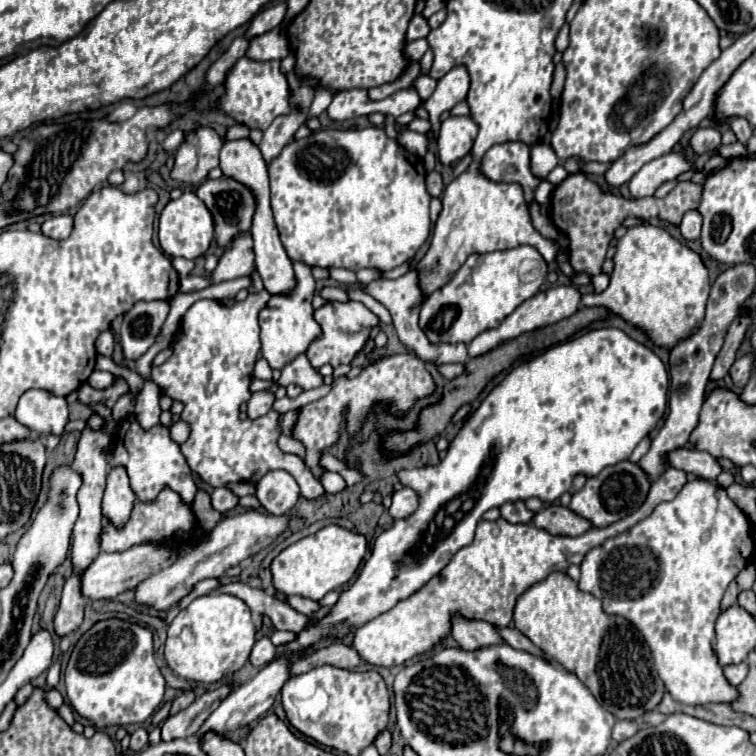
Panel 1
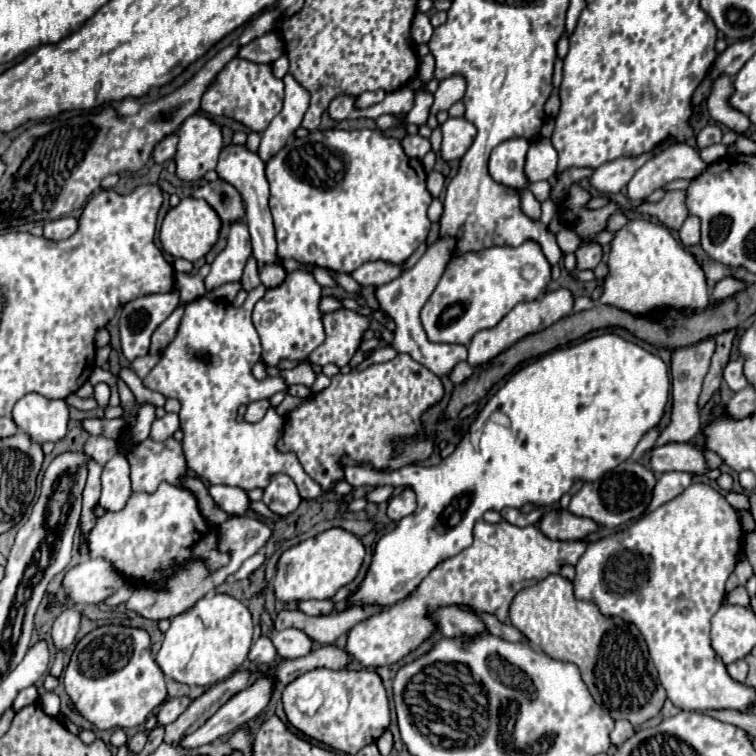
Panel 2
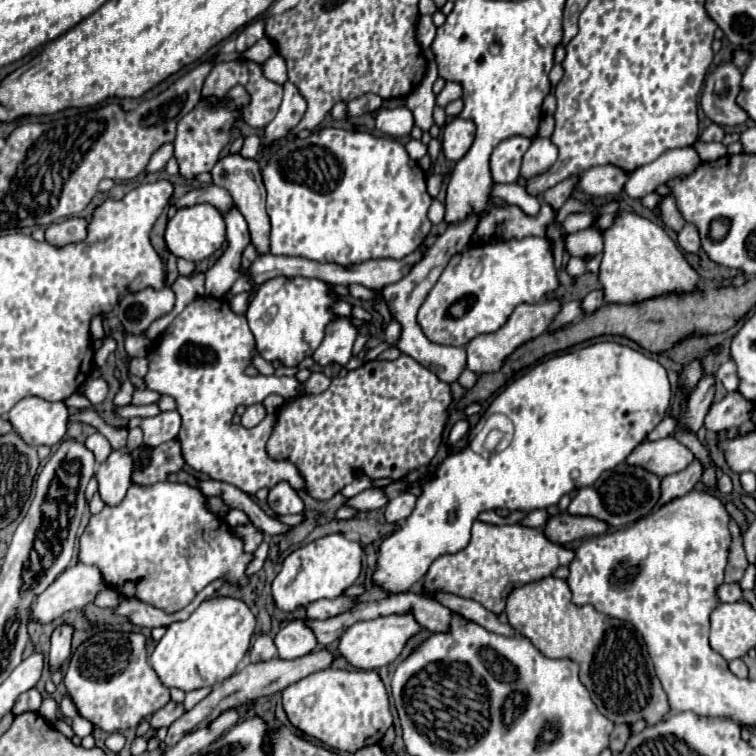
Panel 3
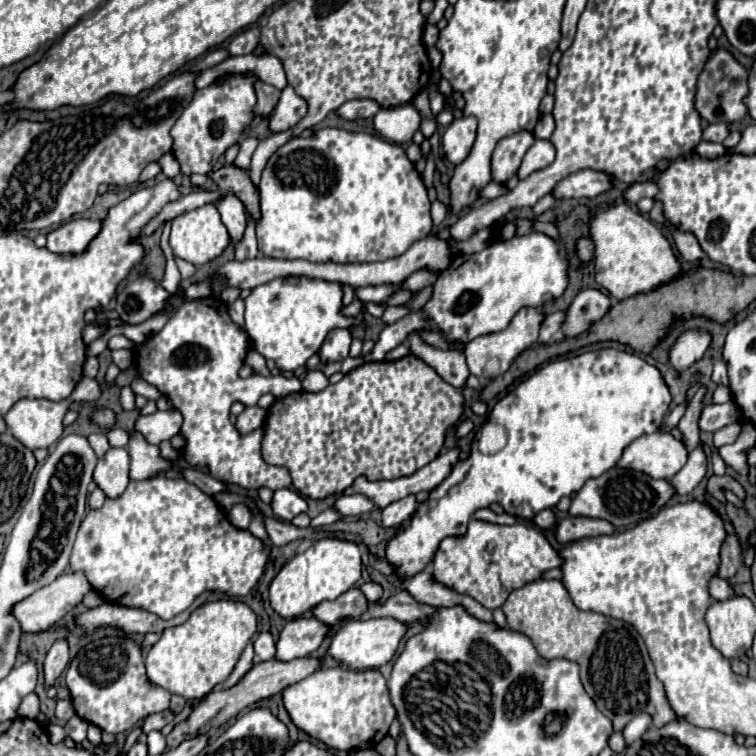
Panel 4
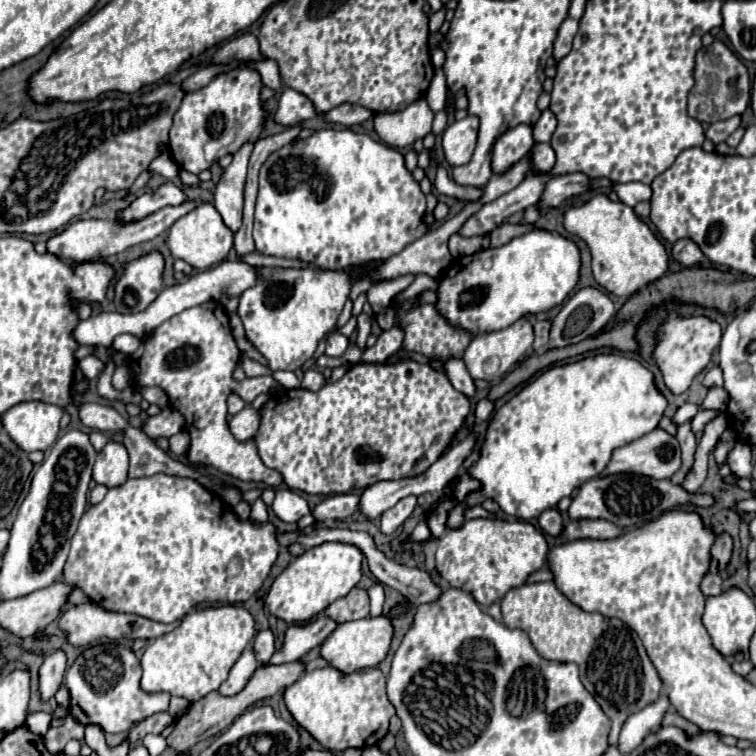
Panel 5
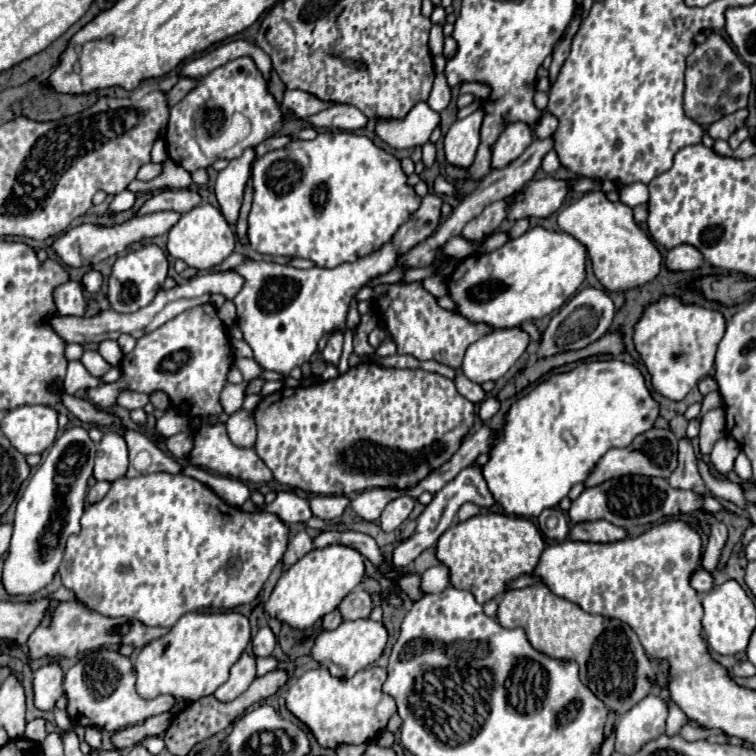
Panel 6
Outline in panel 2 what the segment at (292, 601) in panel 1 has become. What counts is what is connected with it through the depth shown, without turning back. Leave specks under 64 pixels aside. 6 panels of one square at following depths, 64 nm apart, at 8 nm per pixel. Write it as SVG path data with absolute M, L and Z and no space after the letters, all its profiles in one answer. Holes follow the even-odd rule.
M304 600L304 602L296 602L298 610L302 610L308 616L320 616L320 614L328 614L332 610L332 602L330 600Z

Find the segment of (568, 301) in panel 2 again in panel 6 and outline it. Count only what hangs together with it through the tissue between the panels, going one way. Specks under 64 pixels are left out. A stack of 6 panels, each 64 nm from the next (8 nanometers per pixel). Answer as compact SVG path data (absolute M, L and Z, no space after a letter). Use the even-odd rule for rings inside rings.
M504 328L486 334L468 346L462 372L476 384L502 378L526 352L530 336L520 328Z

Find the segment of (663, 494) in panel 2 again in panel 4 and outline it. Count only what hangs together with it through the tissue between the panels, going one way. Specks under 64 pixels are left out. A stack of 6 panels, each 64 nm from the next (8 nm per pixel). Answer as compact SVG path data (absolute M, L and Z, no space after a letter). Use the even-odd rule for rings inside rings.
M698 446L690 452L690 458L688 458L686 466L670 480L670 484L674 488L674 494L676 496L690 494L700 484L700 480L704 476L706 476L706 456L704 456L702 448Z

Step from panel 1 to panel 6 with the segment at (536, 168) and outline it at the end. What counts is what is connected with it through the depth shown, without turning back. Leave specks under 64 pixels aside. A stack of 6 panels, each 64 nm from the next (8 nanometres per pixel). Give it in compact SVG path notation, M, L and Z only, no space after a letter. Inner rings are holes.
M550 150L550 152L542 158L542 170L544 170L544 172L548 172L548 174L552 174L552 172L556 172L558 168L560 168L560 160L558 160L556 152L554 152L554 150Z

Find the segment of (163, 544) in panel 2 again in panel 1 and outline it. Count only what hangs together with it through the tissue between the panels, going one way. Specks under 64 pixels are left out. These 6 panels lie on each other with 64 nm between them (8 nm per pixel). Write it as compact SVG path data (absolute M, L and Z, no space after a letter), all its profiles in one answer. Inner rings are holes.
M162 490L158 500L152 502L152 504L146 504L146 502L136 502L134 510L132 510L132 516L130 520L126 522L126 526L122 530L114 528L112 524L106 526L106 530L102 530L102 552L120 552L120 550L126 550L138 542L144 542L144 540L166 540L168 544L172 544L172 538L178 530L184 530L188 532L192 528L192 522L194 522L194 514L192 510L182 504L180 496L172 490Z

